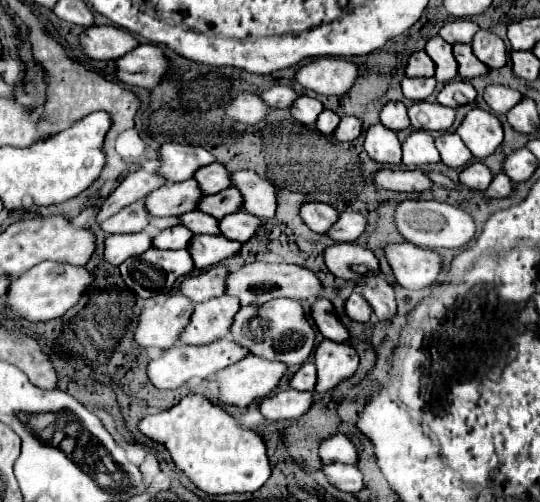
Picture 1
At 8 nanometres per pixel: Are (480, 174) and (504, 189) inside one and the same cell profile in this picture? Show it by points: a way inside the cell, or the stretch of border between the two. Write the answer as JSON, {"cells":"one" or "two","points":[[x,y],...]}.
{"cells":"two","points":[[481,192],[488,189],[490,183],[492,183],[492,179],[494,179],[494,174]]}

